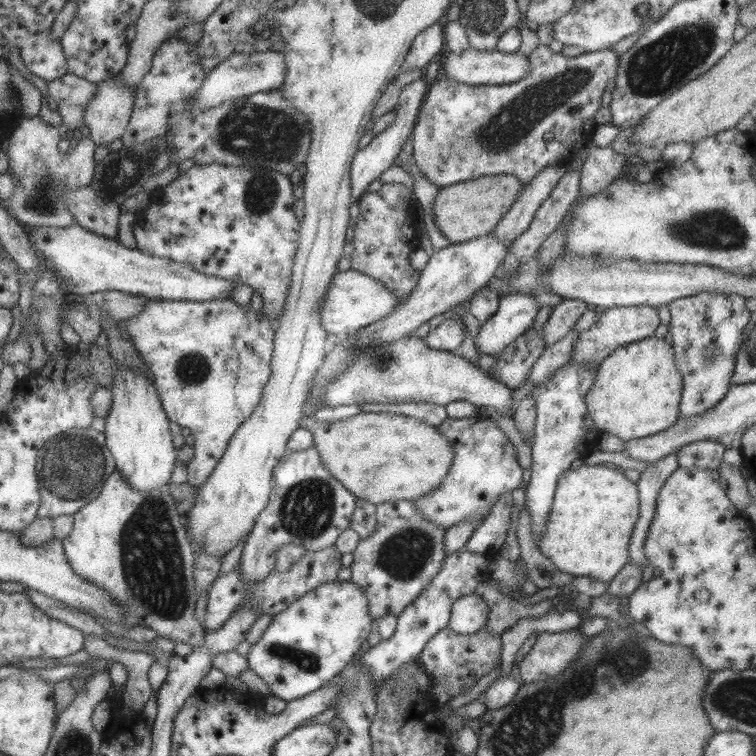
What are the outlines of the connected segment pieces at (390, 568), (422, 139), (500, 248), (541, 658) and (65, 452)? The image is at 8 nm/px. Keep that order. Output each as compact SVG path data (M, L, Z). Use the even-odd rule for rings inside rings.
M389 500L376 505L375 520L375 530L367 538L358 540L352 552L352 562L349 565L351 573L349 580L361 588L363 595L367 597L371 622L385 614L391 613L397 616L404 612L405 608L417 598L423 587L429 584L433 576L439 572L447 555L445 545L443 545L443 536L445 536L446 530L427 521L415 509L415 505L411 501Z
M539 45L531 54L527 55L527 63L529 63L529 72L517 82L509 82L509 84L491 84L491 85L466 85L458 83L456 80L440 75L433 82L429 82L426 98L421 102L419 112L416 114L415 125L410 135L412 142L412 158L421 174L435 186L441 188L449 186L453 183L463 182L465 180L473 180L479 178L480 175L515 175L522 186L529 184L529 181L535 177L535 173L548 166L557 166L568 164L575 158L579 149L587 148L592 140L594 129L596 128L595 112L600 108L600 96L603 96L603 90L607 86L609 80L615 78L617 74L617 64L619 57L613 49L603 49L593 52L586 52L573 57L565 57L561 53L553 53L549 49L549 45Z
M486 234L462 243L450 243L449 246L436 251L433 250L425 266L421 269L415 288L400 300L391 314L377 320L377 323L359 329L353 337L340 337L333 346L333 350L326 353L323 365L309 382L309 396L311 396L313 414L323 408L320 400L322 400L326 384L333 381L350 364L354 346L374 346L374 344L382 344L383 342L388 344L400 340L409 336L429 318L438 314L447 315L453 305L463 301L468 302L476 290L479 290L481 286L486 286L498 273L499 264L503 262L503 256L505 256L509 244L509 241L503 243L497 237Z
M578 628L561 632L539 632L536 636L536 642L531 649L523 656L522 661L518 662L514 668L514 675L521 683L531 683L535 680L547 679L557 673L561 673L583 649L589 636L585 636Z
M90 427L71 428L49 438L37 451L35 462L40 494L37 517L53 519L61 514L77 512L99 494L105 479L115 470L104 433Z

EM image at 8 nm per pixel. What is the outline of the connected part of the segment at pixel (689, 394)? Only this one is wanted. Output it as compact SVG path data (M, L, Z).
M699 292L677 298L666 305L675 367L681 374L679 416L699 416L701 412L715 407L730 388L729 378L735 369L735 354L751 312L745 307L743 296L723 292Z

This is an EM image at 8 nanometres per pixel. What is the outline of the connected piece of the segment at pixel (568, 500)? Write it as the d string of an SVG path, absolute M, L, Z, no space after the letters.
M581 465L577 470L568 469L563 472L557 479L545 530L535 540L540 554L549 559L561 572L609 584L623 564L628 562L627 544L633 524L637 522L639 516L637 490L635 483L625 478L624 474L602 465Z

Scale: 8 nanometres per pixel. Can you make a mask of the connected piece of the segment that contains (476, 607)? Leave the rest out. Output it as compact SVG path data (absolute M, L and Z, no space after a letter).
M471 593L453 602L447 626L457 634L473 634L487 622L489 608L483 597Z

